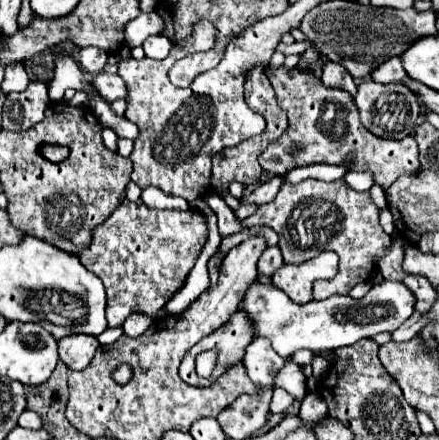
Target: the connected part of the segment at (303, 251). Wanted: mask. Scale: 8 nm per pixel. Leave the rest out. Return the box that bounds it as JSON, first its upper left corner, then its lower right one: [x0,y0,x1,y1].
[239,180,391,300]

